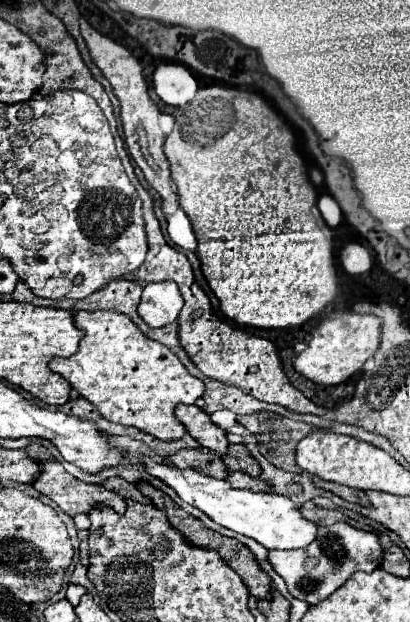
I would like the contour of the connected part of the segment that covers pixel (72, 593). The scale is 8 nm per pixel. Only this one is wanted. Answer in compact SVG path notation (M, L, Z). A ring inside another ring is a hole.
M70 584L68 590L66 590L66 600L68 600L72 606L78 606L78 604L80 604L80 598L82 598L84 594L86 594L86 588Z

